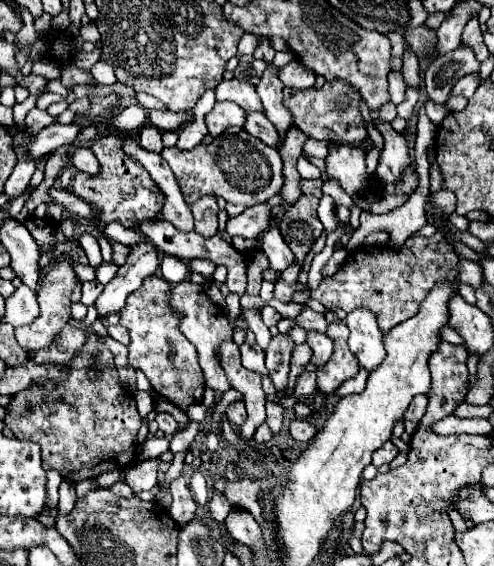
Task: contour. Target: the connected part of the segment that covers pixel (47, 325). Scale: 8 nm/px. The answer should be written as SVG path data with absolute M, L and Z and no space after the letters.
M62 255L60 263L56 263L56 267L50 267L48 273L42 277L40 281L40 291L38 291L38 305L40 305L40 317L36 317L30 325L18 327L16 329L16 339L24 349L44 349L46 345L50 345L56 337L56 333L64 327L64 323L68 323L70 317L70 295L76 283L76 273L72 269L72 259L70 255Z

